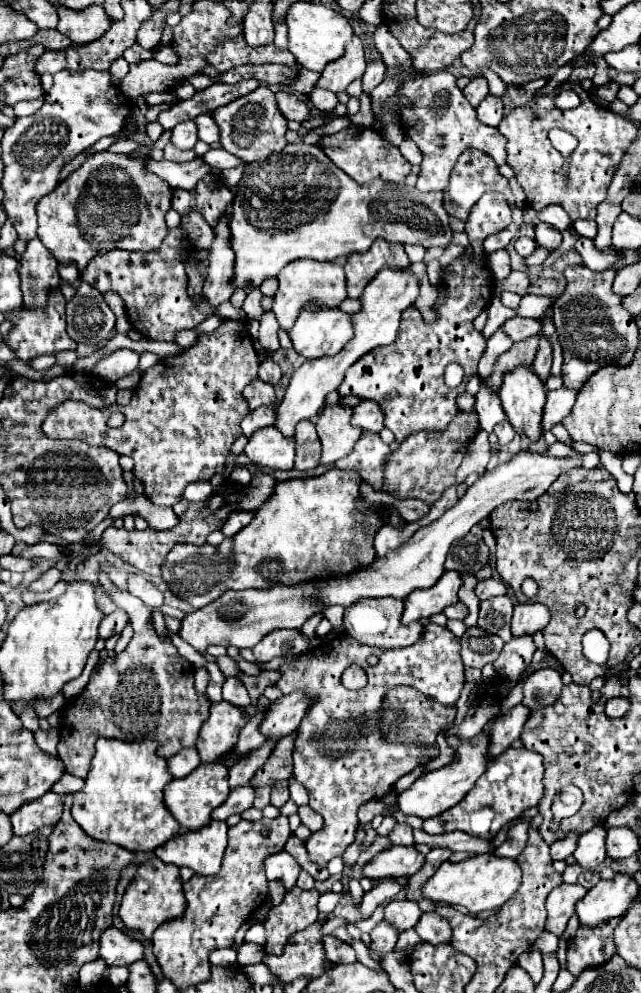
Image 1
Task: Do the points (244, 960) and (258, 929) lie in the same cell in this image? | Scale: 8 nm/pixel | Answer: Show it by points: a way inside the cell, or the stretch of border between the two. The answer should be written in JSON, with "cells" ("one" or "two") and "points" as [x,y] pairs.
{"cells":"two","points":[[245,941],[253,942],[254,944],[264,946]]}

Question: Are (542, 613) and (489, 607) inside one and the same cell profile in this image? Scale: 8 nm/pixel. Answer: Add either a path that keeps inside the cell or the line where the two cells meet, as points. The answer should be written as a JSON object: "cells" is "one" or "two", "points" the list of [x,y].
{"cells":"two","points":[[514,637],[511,632],[511,620],[515,602]]}

